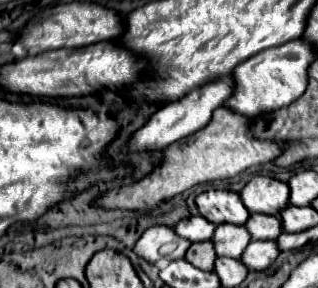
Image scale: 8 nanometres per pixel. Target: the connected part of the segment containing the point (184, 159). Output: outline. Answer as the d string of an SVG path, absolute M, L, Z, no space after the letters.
M223 106L213 112L213 118L205 128L169 144L165 148L163 164L151 176L143 178L137 184L123 186L121 190L111 190L103 194L103 198L99 198L97 204L103 208L123 208L123 210L153 208L201 182L231 178L245 172L251 166L273 162L275 158L279 158L279 154L283 154L283 150L285 150L283 142L255 138L251 134L251 118Z

